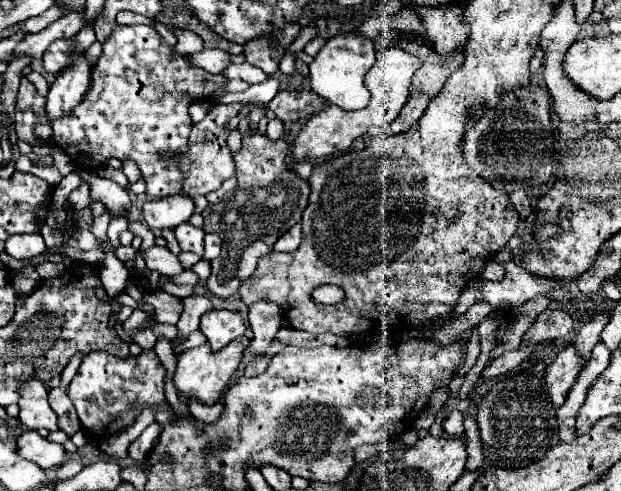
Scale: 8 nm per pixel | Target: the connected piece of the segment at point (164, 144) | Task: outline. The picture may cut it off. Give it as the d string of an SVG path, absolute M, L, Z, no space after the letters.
M116 25L104 43L98 65L92 71L92 87L84 101L62 119L52 121L52 141L40 141L34 135L38 121L48 121L44 113L46 99L36 93L34 85L24 77L16 101L16 133L30 145L56 145L76 165L98 169L106 159L132 159L138 163L146 179L146 195L150 199L180 193L182 175L174 167L166 167L158 159L158 151L182 151L190 133L190 103L208 99L226 79L192 67L184 55L176 55L172 47L160 41L150 25Z

